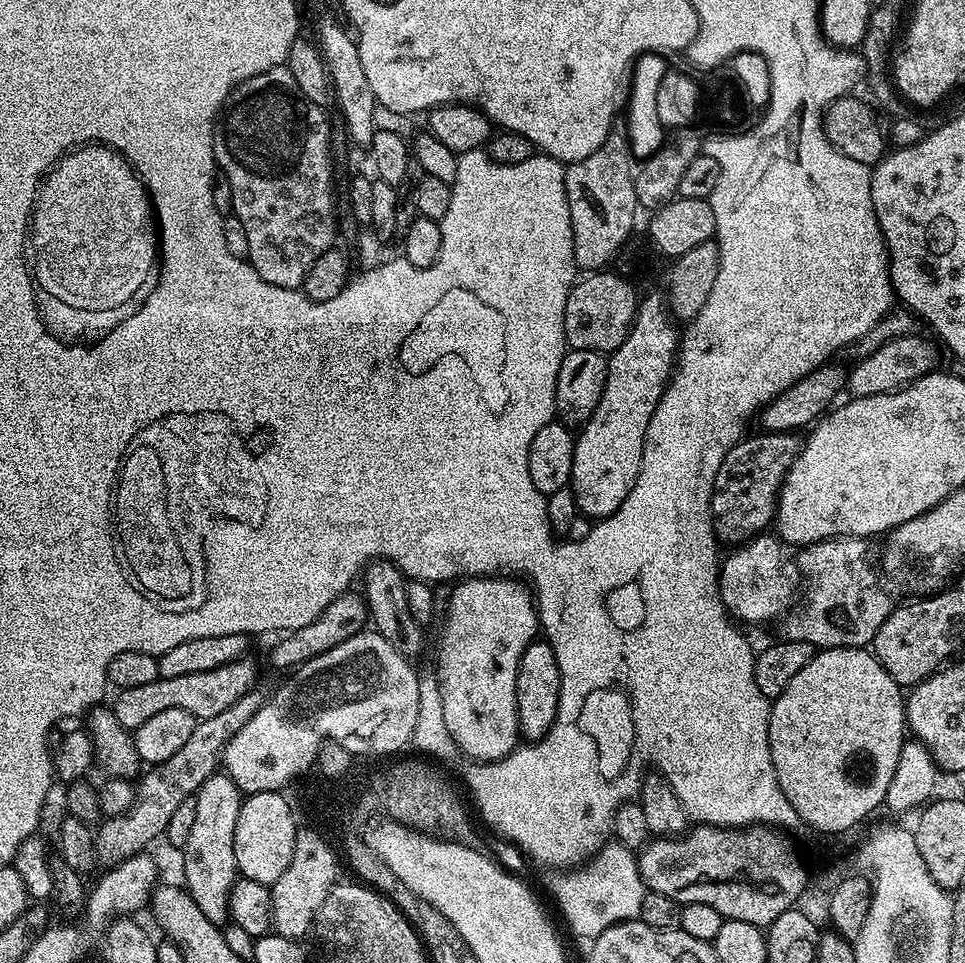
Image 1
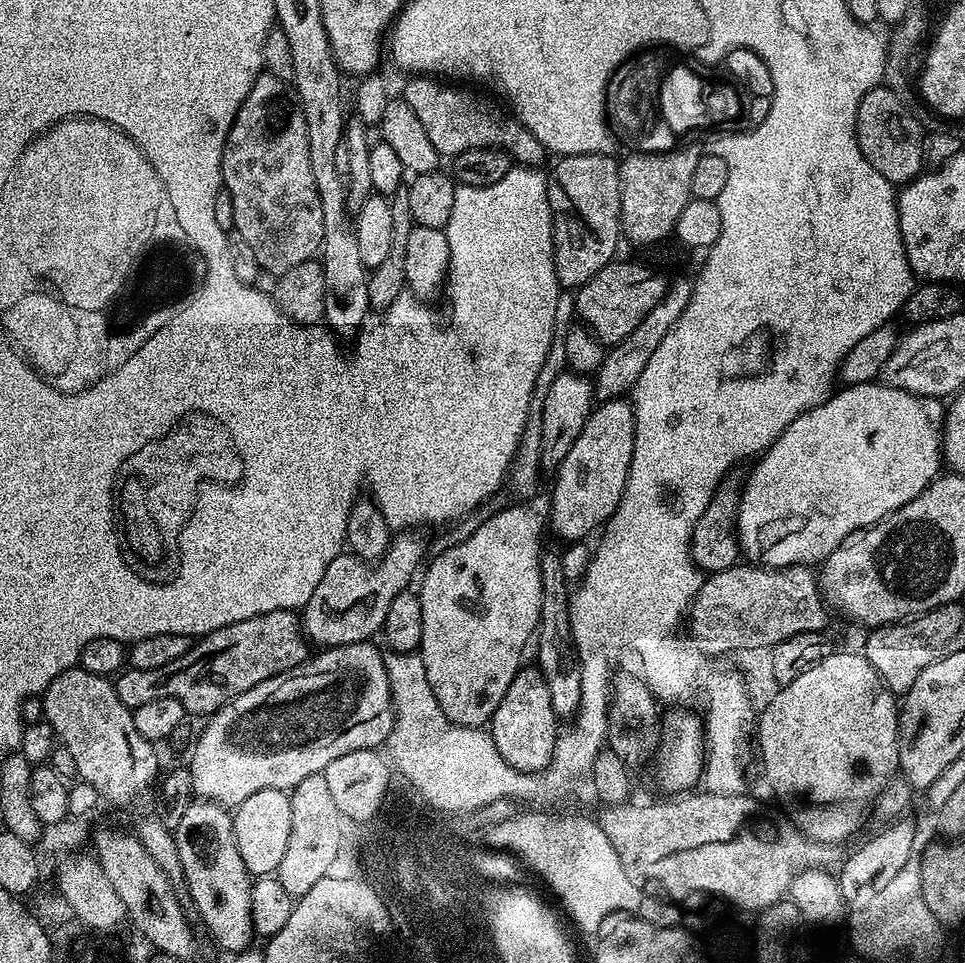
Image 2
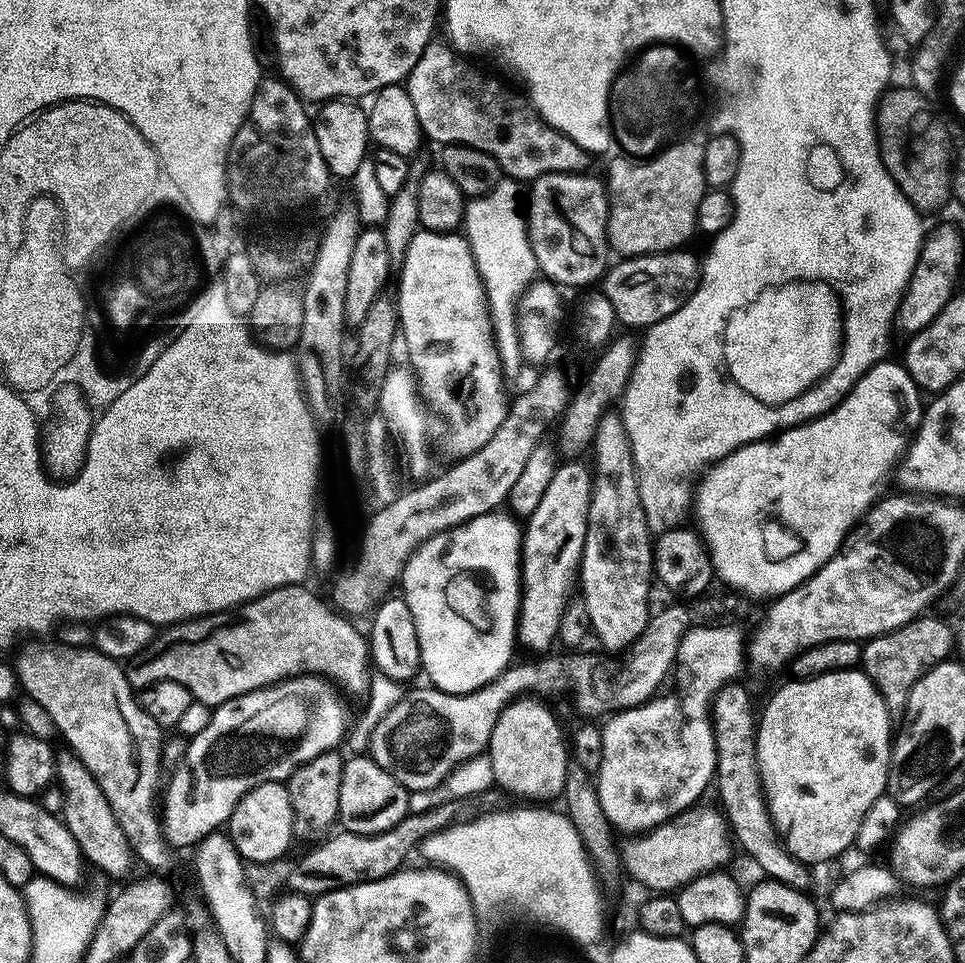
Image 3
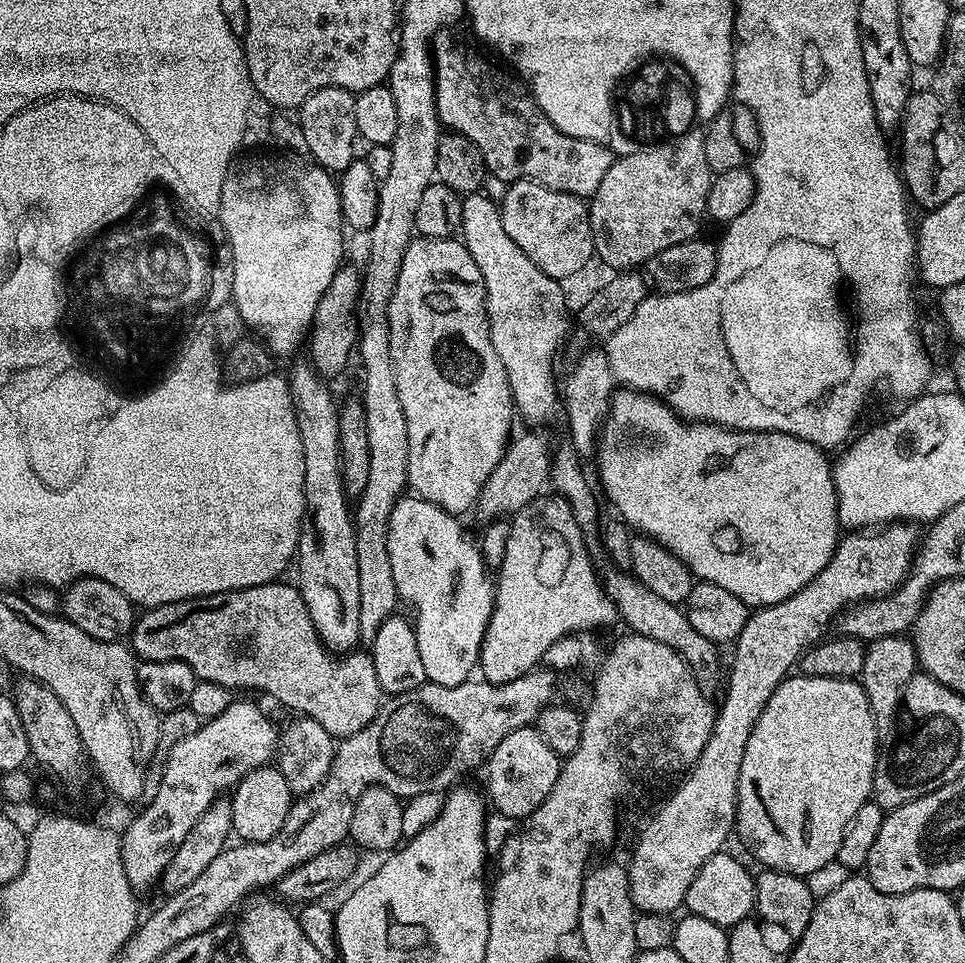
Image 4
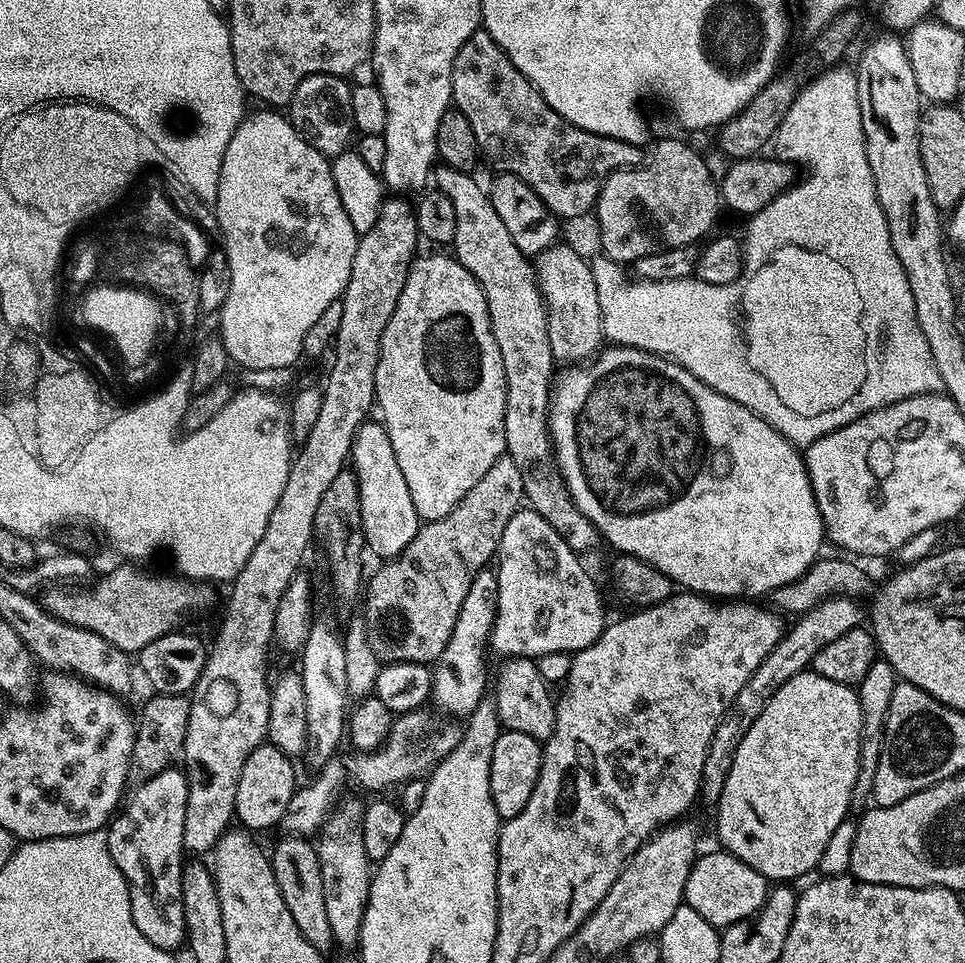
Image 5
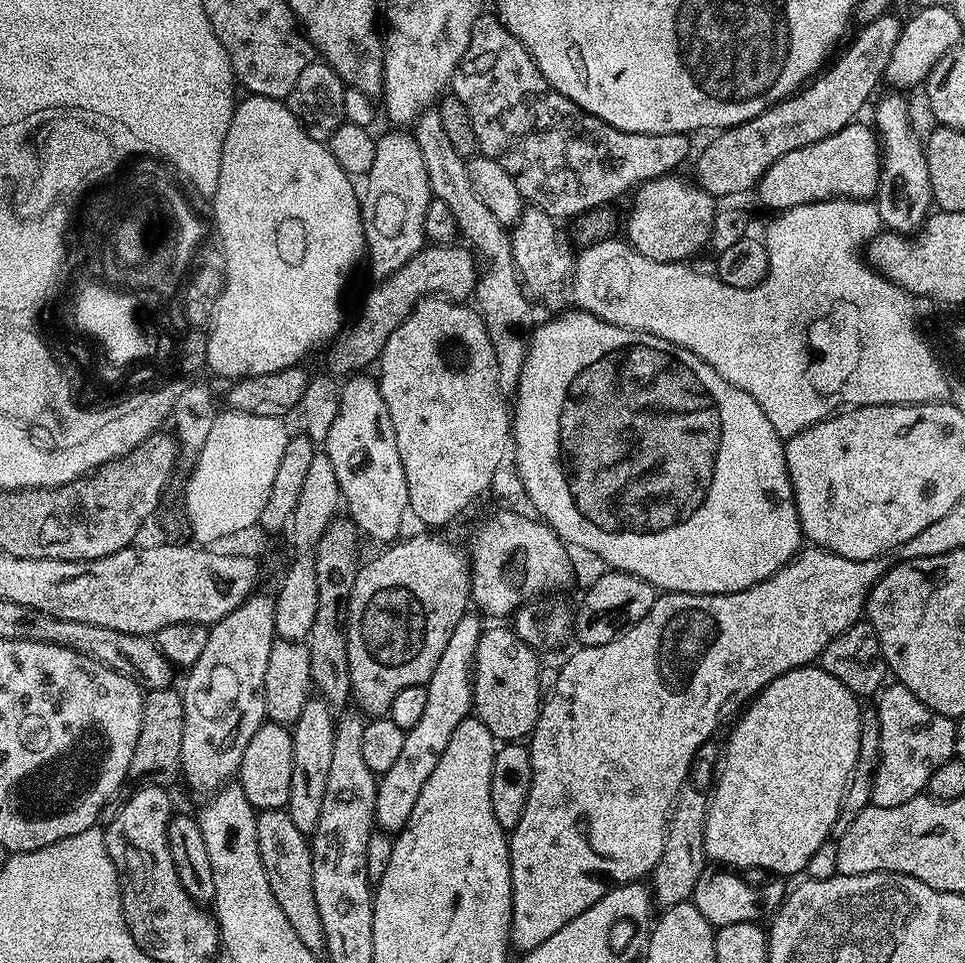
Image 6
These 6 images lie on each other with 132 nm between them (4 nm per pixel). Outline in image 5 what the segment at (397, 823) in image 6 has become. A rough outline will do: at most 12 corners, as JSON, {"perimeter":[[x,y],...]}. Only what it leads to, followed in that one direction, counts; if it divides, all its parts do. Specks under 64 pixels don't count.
{"perimeter":[[498,578],[470,582],[434,662],[431,703],[467,718],[490,684]]}

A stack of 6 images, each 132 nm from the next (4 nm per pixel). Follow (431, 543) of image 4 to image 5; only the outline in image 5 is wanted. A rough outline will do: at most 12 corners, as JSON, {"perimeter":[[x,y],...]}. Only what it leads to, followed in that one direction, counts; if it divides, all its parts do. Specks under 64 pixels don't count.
{"perimeter":[[383,423],[350,453],[369,553],[404,555],[422,521]]}

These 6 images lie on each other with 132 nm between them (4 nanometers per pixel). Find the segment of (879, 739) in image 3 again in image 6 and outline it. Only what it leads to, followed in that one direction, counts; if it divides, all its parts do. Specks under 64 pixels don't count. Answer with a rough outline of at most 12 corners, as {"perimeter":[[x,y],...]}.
{"perimeter":[[819,666],[739,713],[704,855],[780,878],[832,836],[861,701]]}

